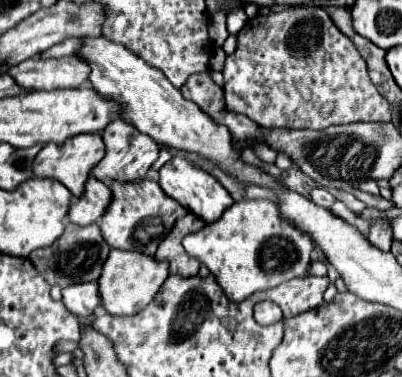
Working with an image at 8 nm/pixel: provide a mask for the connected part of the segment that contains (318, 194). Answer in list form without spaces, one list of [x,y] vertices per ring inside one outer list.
[[[314,188],[312,194],[310,194],[310,198],[312,198],[316,204],[324,206],[324,208],[330,208],[330,206],[336,202],[336,198],[334,198],[328,190],[324,190],[324,188]]]

